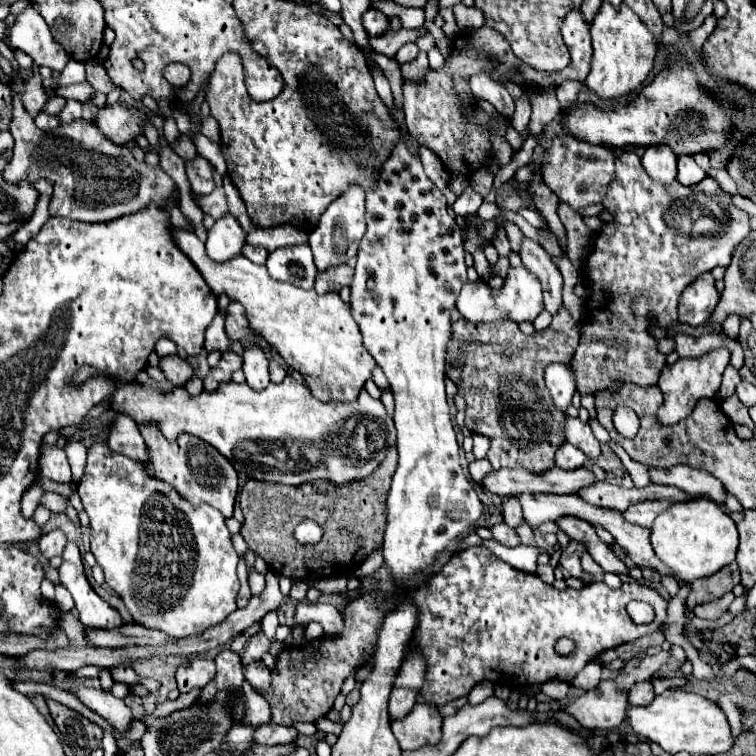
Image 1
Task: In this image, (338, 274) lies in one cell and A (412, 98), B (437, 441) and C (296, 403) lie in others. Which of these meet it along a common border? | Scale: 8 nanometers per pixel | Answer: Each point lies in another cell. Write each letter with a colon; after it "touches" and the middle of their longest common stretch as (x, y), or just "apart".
A: apart
B: touches (352, 277)
C: apart

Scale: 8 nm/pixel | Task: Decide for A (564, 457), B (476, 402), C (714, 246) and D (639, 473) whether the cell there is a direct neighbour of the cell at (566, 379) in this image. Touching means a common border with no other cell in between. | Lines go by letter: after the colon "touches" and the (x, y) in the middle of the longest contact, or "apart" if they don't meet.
A: apart
B: touches (548, 387)
C: touches (575, 376)
D: apart

